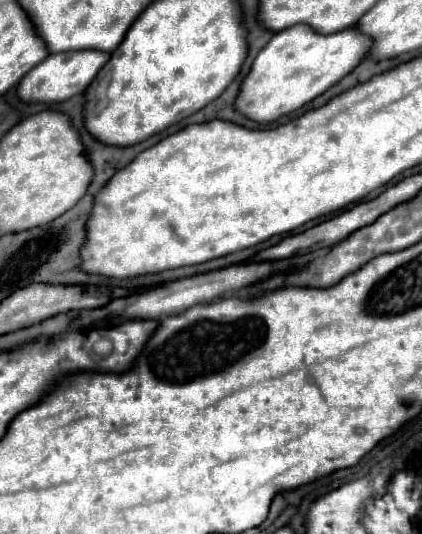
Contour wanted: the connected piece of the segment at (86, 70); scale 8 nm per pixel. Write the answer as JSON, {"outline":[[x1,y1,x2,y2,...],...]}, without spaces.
{"outline":[[98,50,52,54,46,58,46,62,40,62,38,66,34,66,34,70,30,70,30,74,26,74,26,78,22,78,22,82,16,88,16,96,28,104,64,102,64,100,68,100,76,94,82,94,86,90,90,80,94,80,98,70,104,66,106,58,108,58,108,54,102,54]]}

